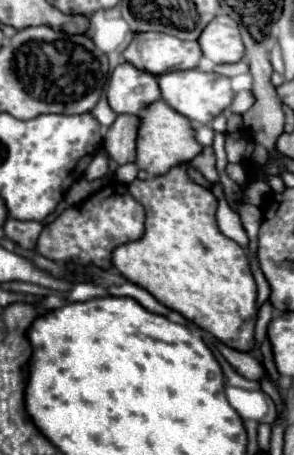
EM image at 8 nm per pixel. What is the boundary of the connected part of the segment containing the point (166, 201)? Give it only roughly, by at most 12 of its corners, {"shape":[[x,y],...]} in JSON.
{"shape":[[184,167],[128,191],[120,275],[224,345],[256,345],[256,281]]}

